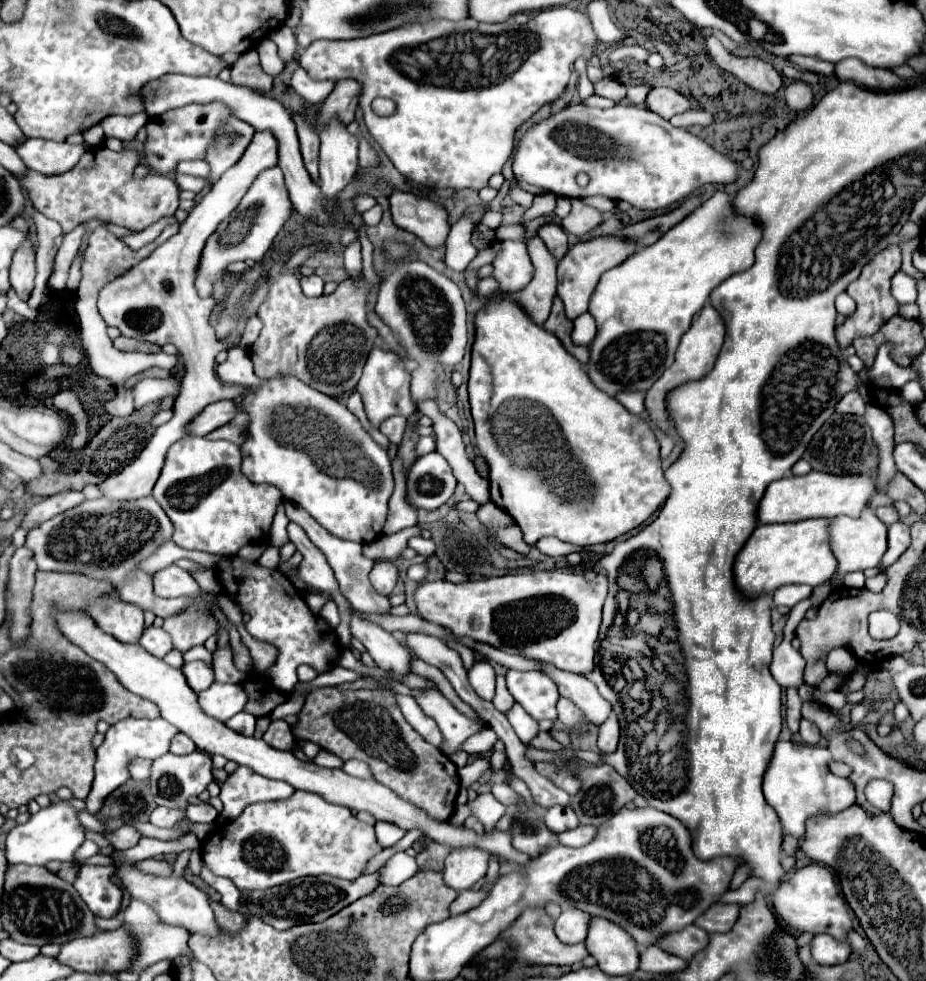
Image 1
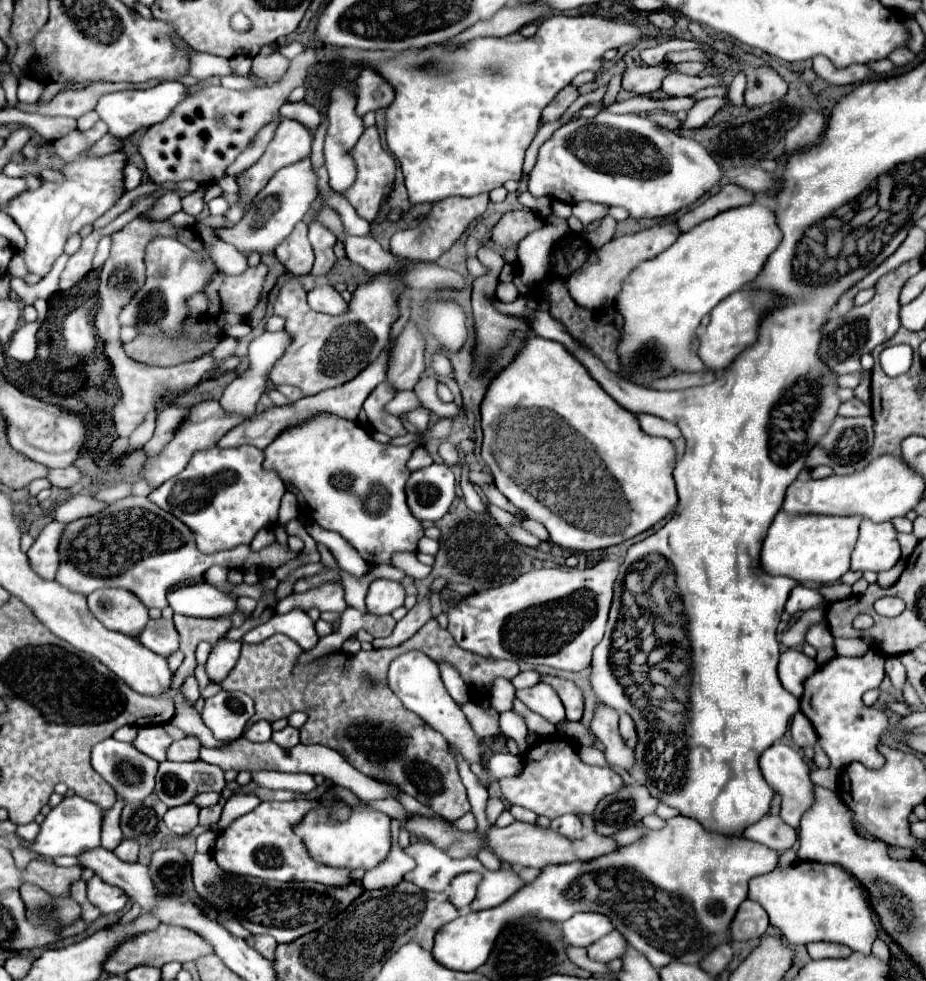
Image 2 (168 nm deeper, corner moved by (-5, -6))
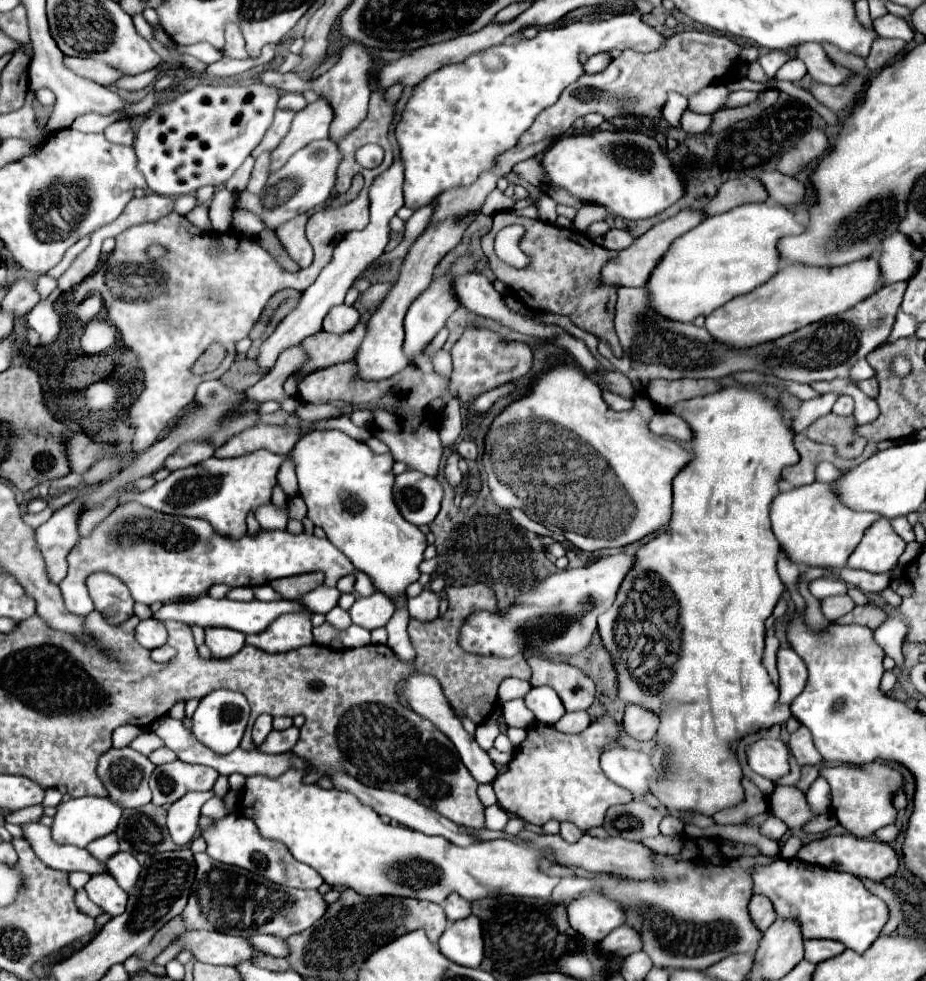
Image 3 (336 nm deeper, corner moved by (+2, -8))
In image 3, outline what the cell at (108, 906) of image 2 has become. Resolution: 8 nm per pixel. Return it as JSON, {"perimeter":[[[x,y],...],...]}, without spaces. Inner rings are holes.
{"perimeter":[[[99,874],[93,876],[85,886],[89,900],[93,900],[97,906],[103,908],[103,912],[117,916],[125,912],[127,894],[121,890],[121,886],[115,882],[111,874]]]}

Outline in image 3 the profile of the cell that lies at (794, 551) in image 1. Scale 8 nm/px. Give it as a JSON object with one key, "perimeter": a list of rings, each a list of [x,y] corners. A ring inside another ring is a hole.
{"perimeter":[[[821,482],[785,490],[771,504],[771,530],[779,542],[781,554],[795,564],[811,568],[843,568],[849,554],[861,542],[865,528],[869,528],[877,518],[879,514],[855,512],[843,506],[831,486]]]}

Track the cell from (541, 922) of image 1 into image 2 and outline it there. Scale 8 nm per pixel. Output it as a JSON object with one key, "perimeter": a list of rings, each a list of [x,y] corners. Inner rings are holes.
{"perimeter":[[[614,930],[608,936],[600,938],[596,944],[588,946],[588,956],[598,962],[610,962],[614,958],[620,958],[626,952],[626,948],[628,948],[626,938],[618,930]]]}

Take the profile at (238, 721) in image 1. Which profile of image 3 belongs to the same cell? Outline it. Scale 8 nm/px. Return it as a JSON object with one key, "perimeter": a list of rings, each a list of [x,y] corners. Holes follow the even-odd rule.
{"perimeter":[[[261,714],[255,720],[255,724],[253,724],[253,742],[255,742],[255,746],[261,746],[265,742],[267,734],[271,732],[271,720],[273,718],[269,714]]]}

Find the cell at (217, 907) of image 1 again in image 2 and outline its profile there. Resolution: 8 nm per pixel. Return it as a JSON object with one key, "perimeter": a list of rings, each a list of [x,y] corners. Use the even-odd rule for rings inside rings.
{"perimeter":[[[252,936],[246,940],[252,948],[256,948],[264,958],[268,960],[274,960],[274,952],[276,952],[276,946],[278,942],[272,940],[272,936]]]}

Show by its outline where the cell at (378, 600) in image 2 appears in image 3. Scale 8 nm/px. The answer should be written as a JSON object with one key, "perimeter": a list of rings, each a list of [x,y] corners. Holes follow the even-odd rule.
{"perimeter":[[[379,590],[373,592],[371,596],[359,596],[355,604],[349,608],[353,624],[365,630],[385,626],[393,616],[393,612],[395,612],[395,604],[387,594],[381,594]]]}

